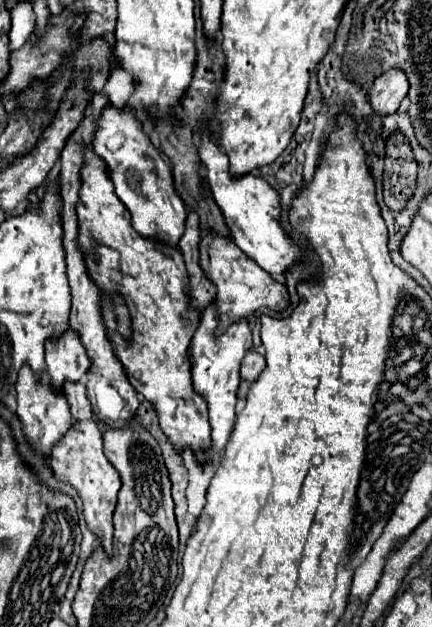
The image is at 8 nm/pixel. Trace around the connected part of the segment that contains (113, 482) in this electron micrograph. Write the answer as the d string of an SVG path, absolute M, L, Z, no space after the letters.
M65 383L63 393L67 395L71 403L71 415L73 415L73 427L65 431L65 439L53 447L51 453L51 467L55 475L61 481L71 483L81 499L83 499L83 511L85 511L85 521L89 529L97 535L97 541L105 547L107 555L113 553L113 511L117 505L117 493L121 489L119 475L115 467L107 461L103 453L103 439L101 431L93 419L93 411L89 407L89 397L85 395L85 385L83 383Z

